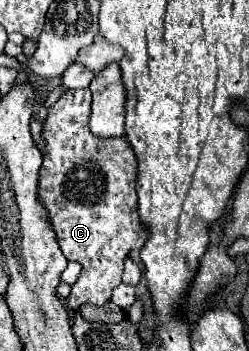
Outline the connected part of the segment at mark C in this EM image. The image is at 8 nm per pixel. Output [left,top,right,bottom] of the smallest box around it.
[38,90,148,310]

